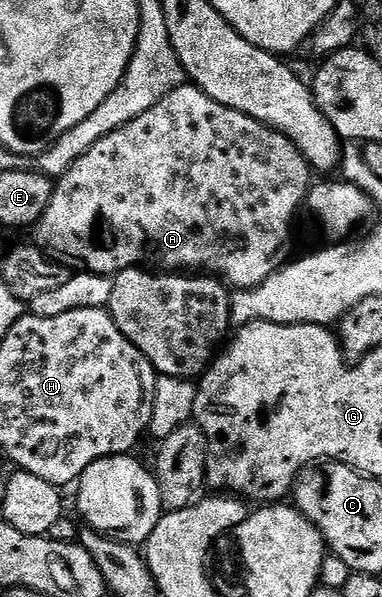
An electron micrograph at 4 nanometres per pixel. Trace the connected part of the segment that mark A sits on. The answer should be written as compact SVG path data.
M187 82L182 88L173 90L164 100L157 102L153 110L141 114L141 118L101 138L97 146L90 148L65 175L58 177L50 204L33 225L34 243L56 257L66 258L68 261L80 260L86 271L97 272L100 276L114 277L127 268L146 265L146 260L156 260L159 263L156 265L167 270L202 270L216 278L222 278L232 289L250 290L265 283L292 259L291 223L298 212L300 215L307 198L307 189L312 183L313 169L290 138L273 130L268 124L257 122L249 114L239 112L236 108L221 106L221 102L209 98L209 94Z

